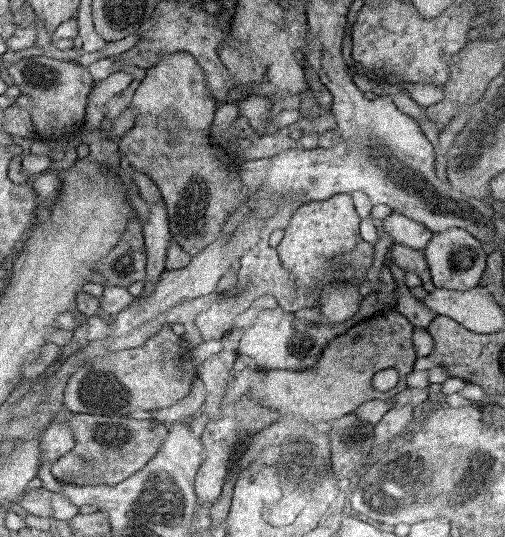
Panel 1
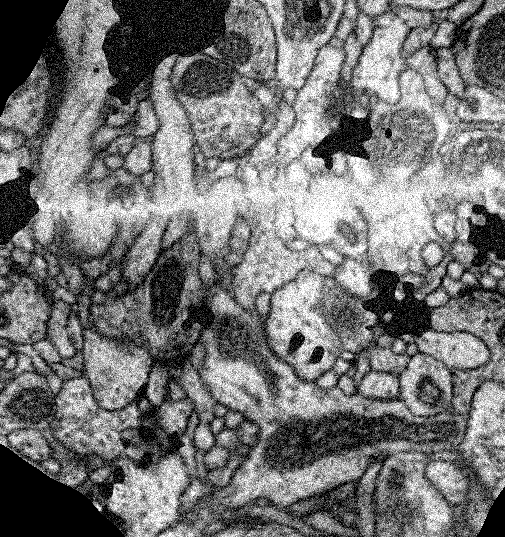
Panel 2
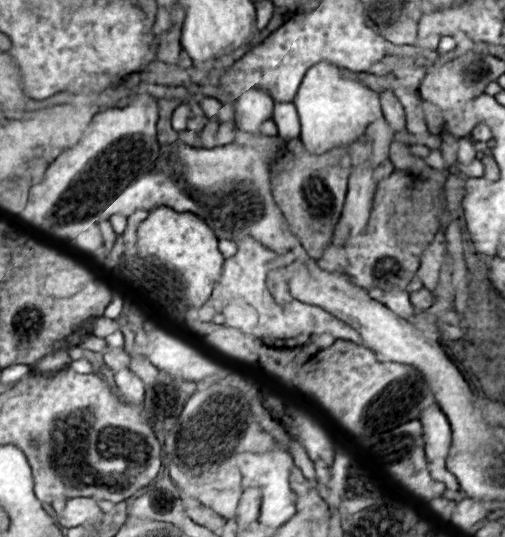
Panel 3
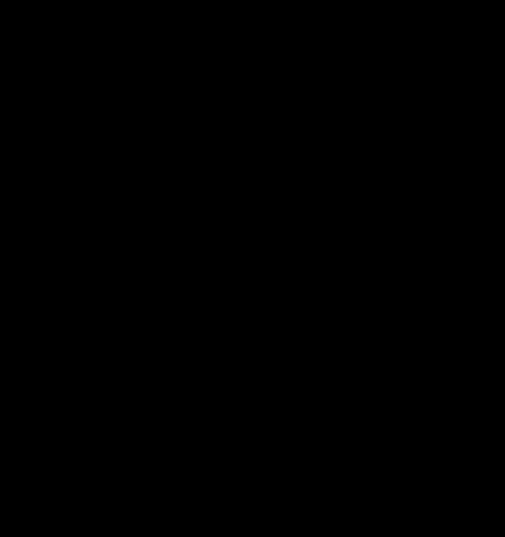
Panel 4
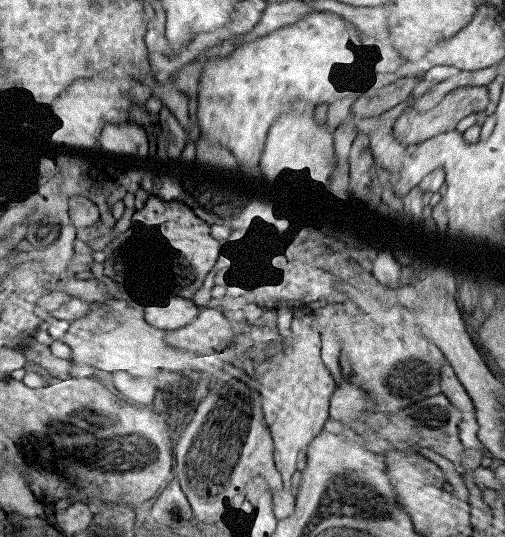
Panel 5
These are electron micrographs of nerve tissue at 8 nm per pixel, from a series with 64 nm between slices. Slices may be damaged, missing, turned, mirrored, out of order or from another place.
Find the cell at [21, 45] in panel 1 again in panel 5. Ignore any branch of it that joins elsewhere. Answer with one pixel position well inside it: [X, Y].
[487, 41]

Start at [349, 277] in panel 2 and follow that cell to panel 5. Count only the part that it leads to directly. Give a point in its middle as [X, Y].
[167, 314]

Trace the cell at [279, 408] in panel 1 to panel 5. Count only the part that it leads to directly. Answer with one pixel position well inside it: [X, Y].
[128, 348]

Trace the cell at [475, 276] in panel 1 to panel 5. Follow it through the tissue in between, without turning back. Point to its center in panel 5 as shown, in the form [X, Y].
[50, 228]

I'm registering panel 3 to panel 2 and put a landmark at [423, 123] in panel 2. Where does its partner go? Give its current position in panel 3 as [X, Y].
[196, 459]

